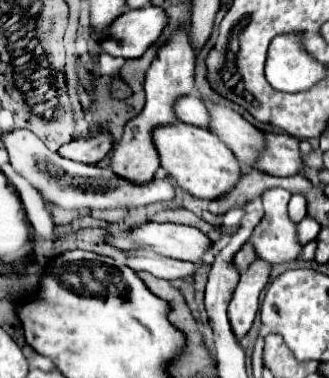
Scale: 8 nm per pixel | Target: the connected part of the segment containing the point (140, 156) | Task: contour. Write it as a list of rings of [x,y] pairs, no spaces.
[[[184,30],[176,32],[158,52],[158,58],[152,62],[152,66],[146,72],[146,106],[144,110],[132,118],[126,128],[124,136],[118,142],[118,148],[112,154],[110,168],[132,182],[146,182],[150,180],[156,170],[160,168],[160,158],[158,150],[154,150],[154,140],[152,134],[158,126],[164,124],[174,124],[178,122],[178,116],[174,114],[174,102],[186,94],[192,94],[194,90],[194,50],[188,42],[188,36]]]

